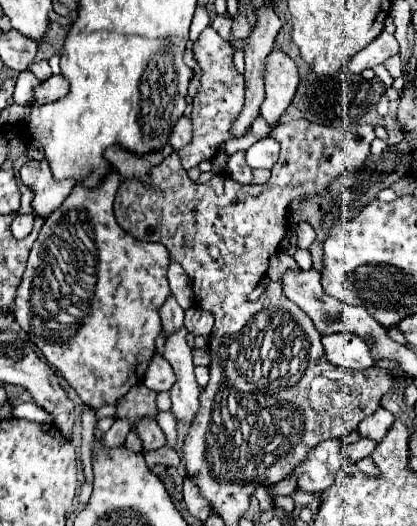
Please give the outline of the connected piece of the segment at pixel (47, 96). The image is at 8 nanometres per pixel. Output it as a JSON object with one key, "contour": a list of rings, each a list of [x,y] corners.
{"contour":[[[59,74],[59,76],[51,76],[49,80],[41,82],[35,90],[33,90],[33,98],[31,98],[31,106],[37,106],[37,104],[49,104],[49,102],[55,102],[59,98],[63,98],[67,94],[69,86],[65,82],[65,78]]]}

